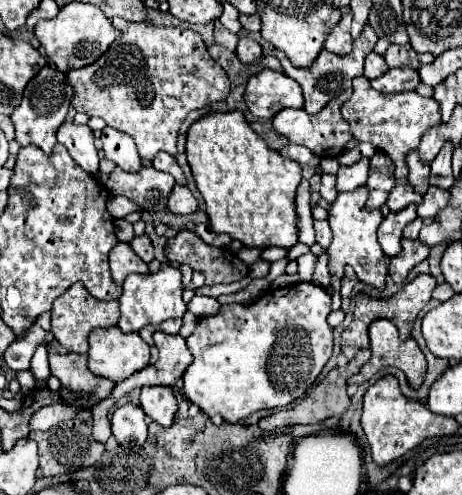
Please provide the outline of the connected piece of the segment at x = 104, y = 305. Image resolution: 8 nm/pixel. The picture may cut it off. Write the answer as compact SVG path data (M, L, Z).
M72 284L62 296L58 296L52 304L52 334L54 338L70 352L84 354L88 352L88 334L94 328L110 328L118 324L118 302L102 302L88 294L82 284Z

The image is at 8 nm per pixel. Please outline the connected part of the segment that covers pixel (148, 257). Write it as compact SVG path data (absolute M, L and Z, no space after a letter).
M144 234L144 236L134 236L134 240L130 242L130 246L132 246L132 250L148 264L148 262L152 262L154 260L154 248L152 248L152 242L150 242L150 238Z

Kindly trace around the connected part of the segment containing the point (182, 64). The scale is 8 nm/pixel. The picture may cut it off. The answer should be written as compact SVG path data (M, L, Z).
M128 22L120 40L116 40L116 44L112 44L112 48L108 48L100 60L72 70L66 76L74 88L70 102L74 110L84 112L86 116L100 116L108 126L132 136L142 160L152 160L158 152L176 156L178 130L188 112L220 102L230 92L226 72L208 54L208 48L198 32L184 26L156 26L152 22Z

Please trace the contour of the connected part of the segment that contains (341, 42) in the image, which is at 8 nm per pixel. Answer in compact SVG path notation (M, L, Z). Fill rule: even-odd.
M346 12L340 20L340 24L330 32L328 40L326 40L326 50L338 56L350 54L352 50L352 36L350 36L350 22L352 22L352 14Z

